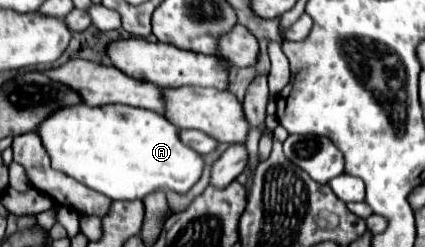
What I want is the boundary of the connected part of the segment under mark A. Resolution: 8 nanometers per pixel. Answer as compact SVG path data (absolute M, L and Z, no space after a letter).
M72 105L50 115L38 135L52 159L52 167L82 185L122 201L144 199L154 191L186 193L204 171L204 157L180 141L178 127L164 115L126 105Z

